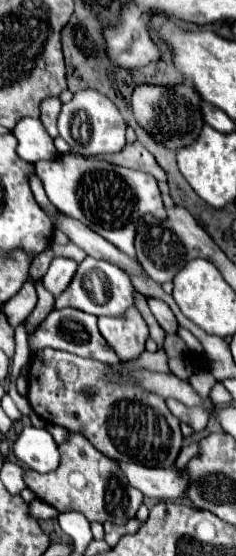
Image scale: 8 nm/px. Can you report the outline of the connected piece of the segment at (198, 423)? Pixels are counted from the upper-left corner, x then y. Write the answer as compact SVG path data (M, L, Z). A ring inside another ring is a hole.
M167 399L167 407L169 411L181 421L181 423L187 423L189 427L193 427L193 431L203 431L205 425L207 425L207 419L209 419L209 413L201 407L185 407L183 403L175 401L175 399Z

